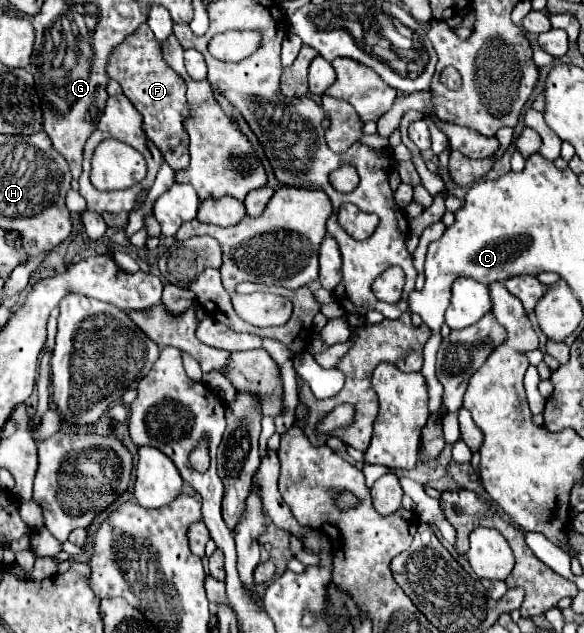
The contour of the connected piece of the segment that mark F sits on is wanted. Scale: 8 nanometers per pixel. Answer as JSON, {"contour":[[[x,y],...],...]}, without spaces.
{"contour":[[[139,26],[133,34],[129,34],[113,52],[107,74],[117,80],[123,88],[123,94],[131,100],[131,104],[143,114],[143,128],[149,140],[161,150],[163,158],[171,164],[173,170],[181,170],[189,162],[189,142],[183,128],[183,118],[189,114],[189,104],[185,98],[185,80],[173,72],[163,62],[163,52],[159,40],[153,36],[151,28]]]}

